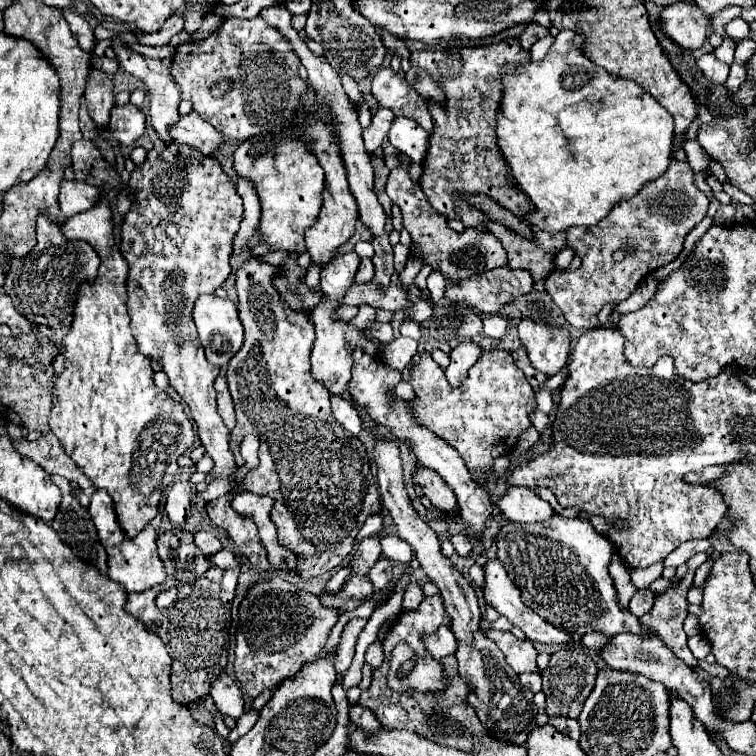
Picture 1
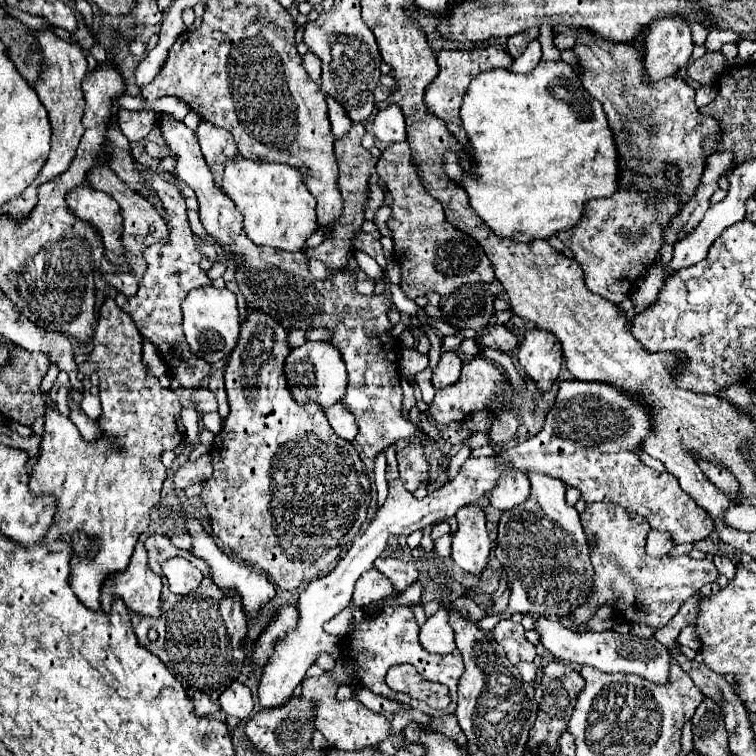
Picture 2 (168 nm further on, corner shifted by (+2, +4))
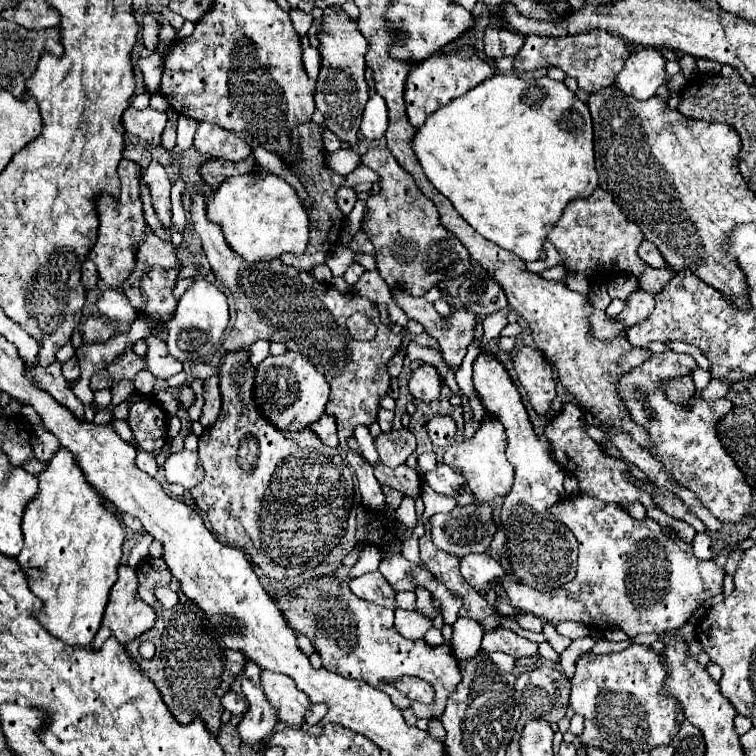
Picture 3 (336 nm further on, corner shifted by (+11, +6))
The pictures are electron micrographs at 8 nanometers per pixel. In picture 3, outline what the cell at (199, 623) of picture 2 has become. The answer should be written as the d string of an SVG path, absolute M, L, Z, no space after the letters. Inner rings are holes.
M144 559L138 565L138 595L140 597L154 597L154 589L158 585L166 585L172 591L178 593L180 603L174 609L162 609L156 607L156 623L150 629L150 633L140 635L130 643L126 649L128 655L136 661L140 671L146 673L158 687L168 711L176 721L182 725L192 723L194 719L202 719L212 735L220 733L220 715L224 711L220 699L230 689L232 681L238 677L238 673L244 669L244 655L230 651L214 633L208 629L208 621L200 609L184 593L180 591L180 583L170 577L170 571L162 559ZM142 641L152 641L156 645L156 655L152 661L144 661L138 655L138 647Z

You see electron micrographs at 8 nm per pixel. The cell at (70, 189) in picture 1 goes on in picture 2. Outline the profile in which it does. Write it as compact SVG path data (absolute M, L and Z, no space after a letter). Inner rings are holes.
M89 185L75 187L69 195L65 195L67 207L81 219L93 225L101 237L111 263L123 261L121 233L123 233L123 217L115 199L111 199L103 191L95 191Z

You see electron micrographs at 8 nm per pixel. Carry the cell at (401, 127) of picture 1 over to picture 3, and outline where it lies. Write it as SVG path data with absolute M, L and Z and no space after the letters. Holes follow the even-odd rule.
M374 93L374 95L370 95L370 99L364 107L360 133L368 139L380 139L386 133L386 127L388 127L386 101L378 93Z

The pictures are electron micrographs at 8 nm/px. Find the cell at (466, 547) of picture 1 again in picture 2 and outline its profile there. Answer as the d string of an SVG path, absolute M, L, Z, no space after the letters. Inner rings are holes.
M467 505L455 515L457 531L453 535L453 561L471 575L481 575L489 561L491 541L485 529L485 513L477 505Z

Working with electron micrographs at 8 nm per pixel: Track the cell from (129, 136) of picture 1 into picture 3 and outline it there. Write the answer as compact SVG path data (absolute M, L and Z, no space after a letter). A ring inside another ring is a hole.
M128 107L124 111L124 129L126 133L130 135L136 135L140 139L144 139L146 143L158 147L160 145L160 135L164 131L164 125L168 121L168 115L164 111L156 111L152 107L148 109L134 109L134 107Z

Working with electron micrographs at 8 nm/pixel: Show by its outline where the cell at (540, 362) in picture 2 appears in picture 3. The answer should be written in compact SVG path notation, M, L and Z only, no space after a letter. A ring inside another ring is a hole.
M522 347L514 357L514 369L534 411L538 415L546 415L550 411L552 399L556 397L556 383L550 363L538 349Z

